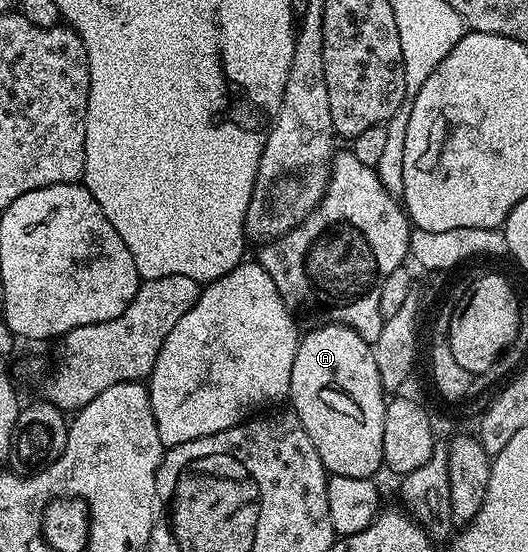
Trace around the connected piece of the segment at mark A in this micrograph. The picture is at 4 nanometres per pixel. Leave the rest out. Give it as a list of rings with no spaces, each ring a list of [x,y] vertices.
[[[324,323],[313,329],[298,340],[289,406],[300,417],[331,476],[369,479],[384,467],[384,413],[388,402],[371,340],[339,323]]]

